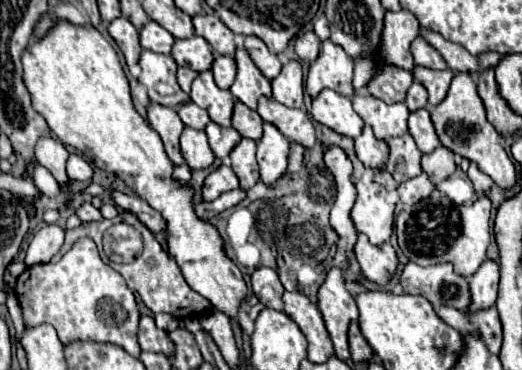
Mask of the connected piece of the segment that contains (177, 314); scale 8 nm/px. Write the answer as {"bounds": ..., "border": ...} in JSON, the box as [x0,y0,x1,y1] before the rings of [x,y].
{"bounds":[116,212,212,318],"border":[[[122,212],[122,222],[134,226],[142,234],[142,238],[144,238],[144,250],[142,250],[142,254],[132,264],[116,264],[116,272],[122,274],[122,278],[126,280],[128,288],[134,294],[140,296],[140,300],[144,302],[144,306],[148,310],[152,310],[154,314],[166,312],[166,314],[172,314],[174,318],[186,318],[186,316],[196,316],[196,314],[200,316],[200,314],[208,312],[212,308],[210,302],[204,296],[200,296],[198,292],[194,292],[186,284],[186,280],[184,280],[178,264],[174,262],[173,258],[170,260],[169,254],[164,252],[164,248],[155,239],[152,232],[142,222],[138,222],[138,218],[134,214]]]}

